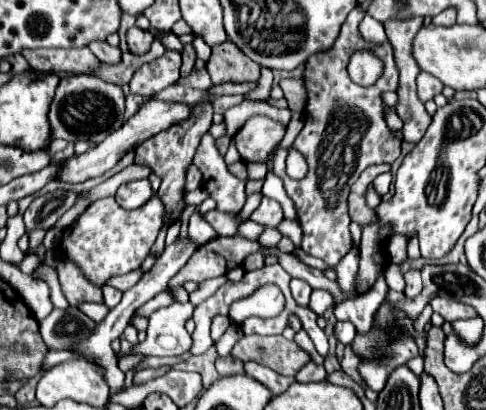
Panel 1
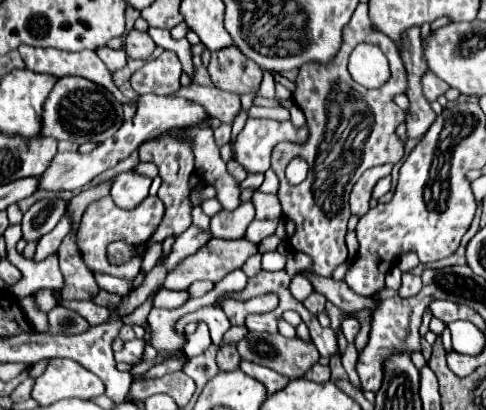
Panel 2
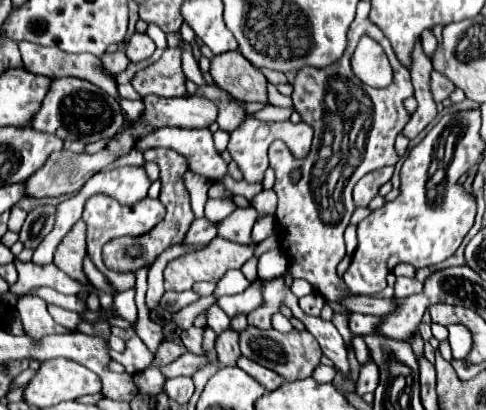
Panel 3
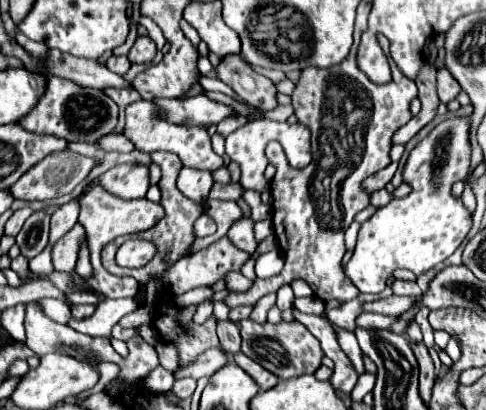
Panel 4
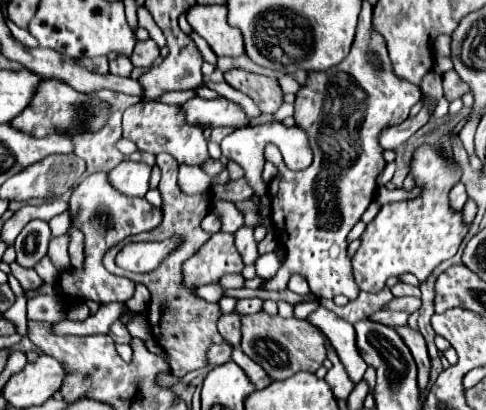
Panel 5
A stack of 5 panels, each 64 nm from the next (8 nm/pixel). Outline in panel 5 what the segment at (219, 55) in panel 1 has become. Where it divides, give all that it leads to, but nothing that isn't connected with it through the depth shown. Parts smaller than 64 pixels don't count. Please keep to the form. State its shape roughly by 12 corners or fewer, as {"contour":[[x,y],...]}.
{"contour":[[246,70],[224,78],[264,114],[276,114],[284,94],[278,80]]}

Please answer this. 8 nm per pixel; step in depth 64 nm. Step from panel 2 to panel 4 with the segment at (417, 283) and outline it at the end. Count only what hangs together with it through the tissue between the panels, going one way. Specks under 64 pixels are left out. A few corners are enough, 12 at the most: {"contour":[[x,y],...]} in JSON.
{"contour":[[396,280],[392,292],[396,296],[422,294],[416,282]]}

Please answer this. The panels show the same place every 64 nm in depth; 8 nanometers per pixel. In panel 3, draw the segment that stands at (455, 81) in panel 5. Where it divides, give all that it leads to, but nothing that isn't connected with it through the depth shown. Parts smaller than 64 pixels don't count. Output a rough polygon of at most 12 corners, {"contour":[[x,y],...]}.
{"contour":[[432,72],[436,102],[446,100],[456,86],[440,72]]}

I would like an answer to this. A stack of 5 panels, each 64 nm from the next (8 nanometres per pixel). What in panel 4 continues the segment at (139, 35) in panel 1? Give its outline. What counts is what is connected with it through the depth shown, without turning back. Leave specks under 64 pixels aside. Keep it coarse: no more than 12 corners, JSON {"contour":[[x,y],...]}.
{"contour":[[152,38],[134,42],[128,52],[132,64],[150,64],[158,48]]}

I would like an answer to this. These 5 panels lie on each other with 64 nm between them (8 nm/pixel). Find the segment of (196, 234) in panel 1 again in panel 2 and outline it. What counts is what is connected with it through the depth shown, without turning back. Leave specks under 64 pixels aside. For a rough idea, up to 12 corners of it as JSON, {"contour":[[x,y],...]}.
{"contour":[[201,206],[192,208],[192,224],[208,230],[210,218]]}

